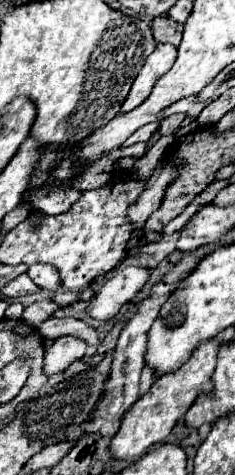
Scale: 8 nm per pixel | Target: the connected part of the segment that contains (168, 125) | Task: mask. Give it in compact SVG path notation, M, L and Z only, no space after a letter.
M172 114L172 116L164 118L162 124L160 124L160 128L158 128L158 132L160 132L162 136L172 136L172 134L180 128L182 120L184 120L184 114Z

